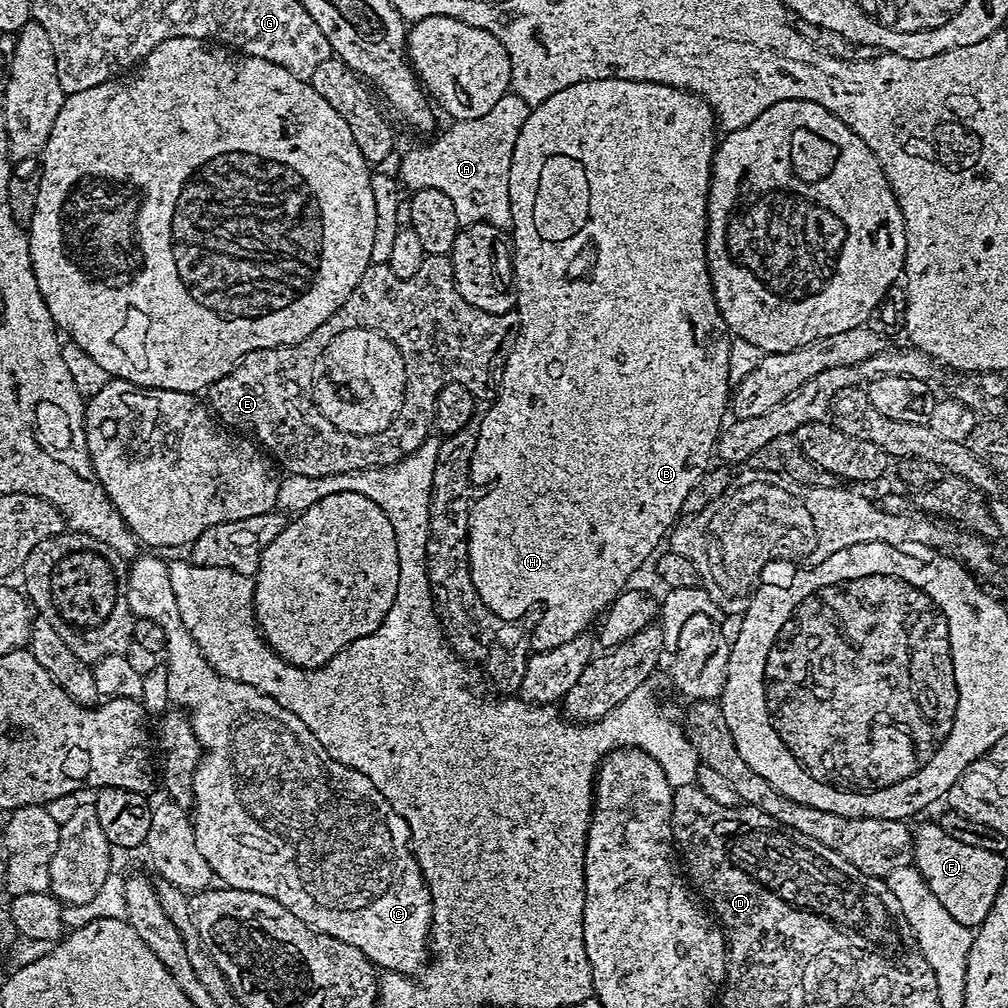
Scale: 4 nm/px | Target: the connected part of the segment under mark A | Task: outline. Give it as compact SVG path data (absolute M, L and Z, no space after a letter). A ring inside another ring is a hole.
M509 94L498 98L494 110L482 114L482 118L449 123L436 145L412 148L401 158L399 183L412 192L423 188L442 190L454 202L454 214L458 214L462 226L489 223L511 229L510 162L517 154L515 142L522 134L522 126L526 126L529 111L523 98Z

